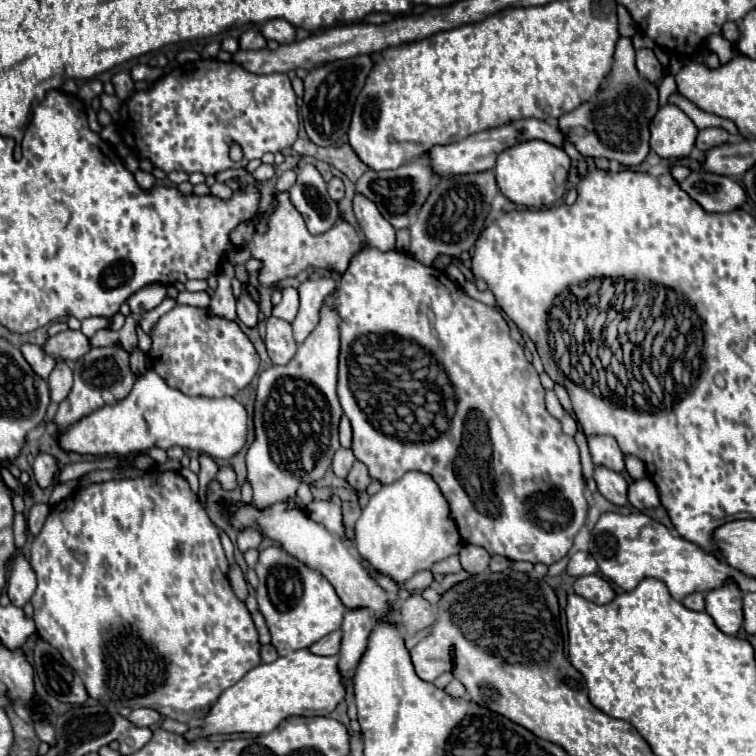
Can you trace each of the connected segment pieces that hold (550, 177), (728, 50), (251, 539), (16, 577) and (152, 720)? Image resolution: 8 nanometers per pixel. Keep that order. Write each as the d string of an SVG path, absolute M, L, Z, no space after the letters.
M531 139L499 153L495 165L495 177L503 195L509 197L513 203L539 209L539 207L549 207L563 197L569 167L571 159L563 147L551 145L541 139Z
M718 34L710 35L707 38L706 46L709 50L717 54L720 64L725 64L738 55L734 44L721 38Z
M245 529L245 531L241 531L241 533L237 535L237 547L239 547L241 553L247 551L247 549L253 549L253 547L259 547L261 541L263 541L263 537L261 537L261 533L255 531L255 529Z
M17 555L11 565L11 575L7 583L7 595L15 607L23 607L35 593L35 573L23 555Z
M133 709L127 719L137 727L151 727L161 721L161 715L153 709Z

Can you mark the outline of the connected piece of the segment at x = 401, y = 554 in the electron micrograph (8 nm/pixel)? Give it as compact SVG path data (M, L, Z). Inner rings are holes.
M407 471L395 483L383 485L369 499L355 525L355 545L373 569L403 583L417 571L431 569L433 563L459 553L463 541L435 479L429 473Z

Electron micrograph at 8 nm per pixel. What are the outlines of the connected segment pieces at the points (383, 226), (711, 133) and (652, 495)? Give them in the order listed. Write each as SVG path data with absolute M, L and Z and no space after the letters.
M355 193L353 213L355 213L359 229L363 231L371 247L381 251L395 249L395 229L391 227L389 221L385 221L385 217L379 213L377 205L371 199L367 199L361 193Z
M707 127L707 129L699 131L695 147L701 149L701 151L709 151L711 147L727 143L727 139L729 139L729 133L725 129L721 129L721 127Z
M639 479L633 481L629 485L629 503L639 509L639 511L647 511L659 505L659 495L657 489L653 485L651 479Z

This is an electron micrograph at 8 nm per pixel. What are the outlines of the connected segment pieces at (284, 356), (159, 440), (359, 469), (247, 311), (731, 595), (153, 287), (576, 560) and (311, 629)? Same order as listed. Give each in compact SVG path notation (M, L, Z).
M267 319L267 353L275 365L285 365L297 351L291 325L283 319Z
M147 371L135 379L131 393L115 405L105 405L65 429L59 445L65 451L83 455L125 456L133 451L155 447L183 447L207 453L213 459L231 459L247 443L247 411L233 397L209 399L187 397L171 389L155 371Z
M355 461L353 469L351 469L349 475L347 475L347 481L349 481L351 487L357 489L357 491L367 489L367 485L371 483L371 477L369 477L369 471L367 471L367 465L361 463L361 461Z
M241 283L241 297L237 299L237 317L247 327L255 327L257 325L257 313L259 313L259 309L257 309L257 303L247 293L247 283Z
M731 577L719 589L713 589L705 595L707 613L713 617L715 625L727 635L737 635L737 631L743 625L741 599L743 593Z
M149 283L141 287L137 293L133 293L127 303L135 315L143 315L143 311L155 309L167 295L167 285L161 283Z
M579 551L579 553L571 555L569 565L567 565L567 575L583 577L583 575L593 575L593 573L597 573L597 563L589 553Z
M275 545L259 553L255 571L259 577L255 595L259 611L265 615L271 631L271 643L277 647L279 655L289 655L297 649L311 647L321 637L341 627L345 605L337 597L333 585L321 573L309 569Z

